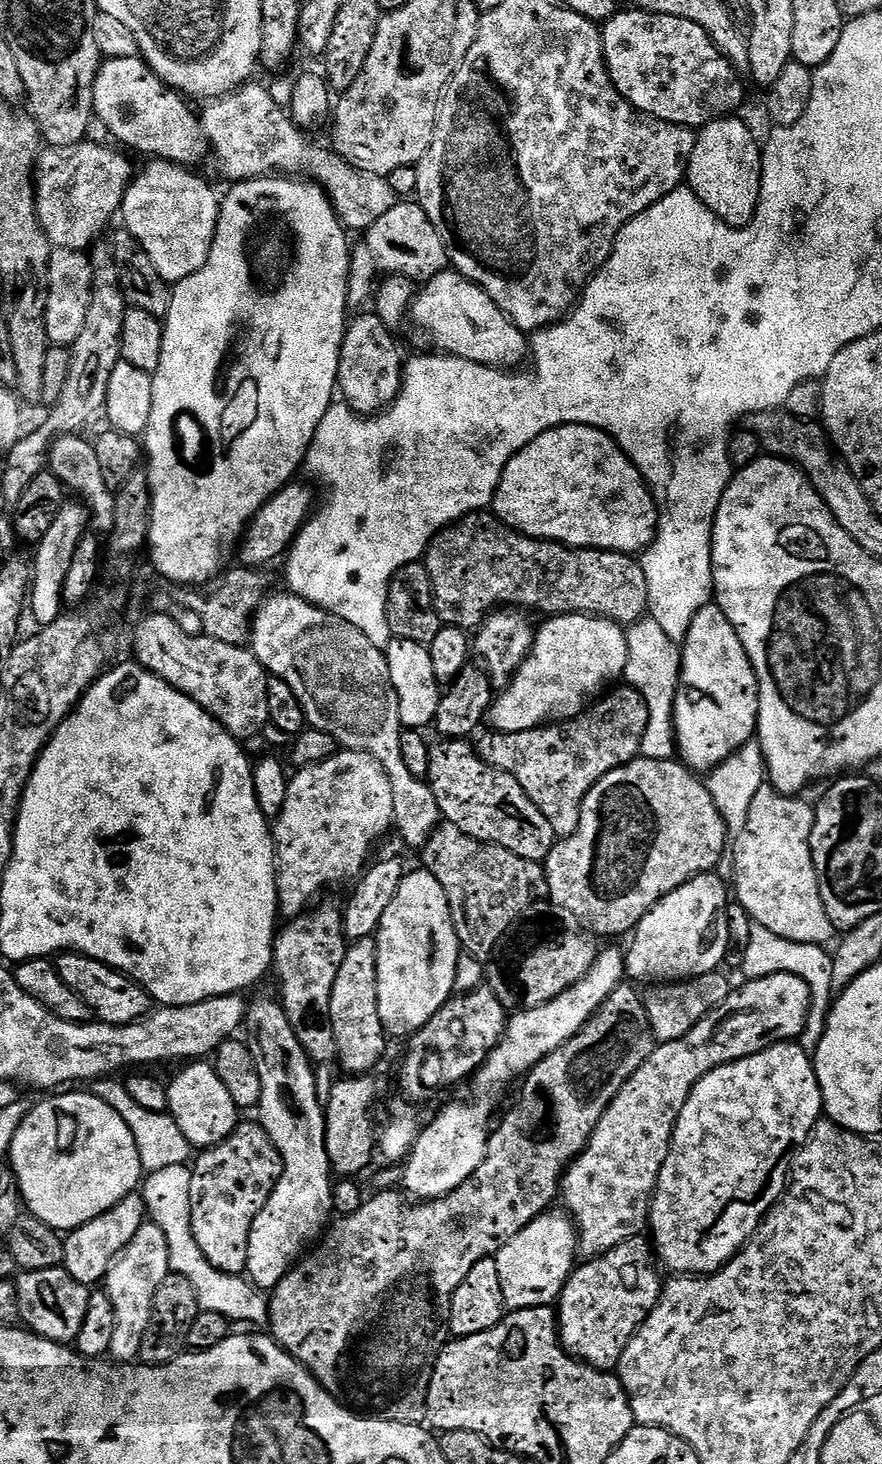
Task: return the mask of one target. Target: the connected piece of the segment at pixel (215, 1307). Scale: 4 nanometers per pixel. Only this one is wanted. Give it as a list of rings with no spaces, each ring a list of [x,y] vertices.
[[[187,1165],[166,1166],[163,1170],[149,1173],[142,1184],[145,1209],[151,1221],[166,1235],[170,1250],[169,1271],[186,1278],[194,1286],[201,1311],[218,1313],[234,1324],[252,1322],[265,1325],[268,1320],[267,1295],[245,1277],[228,1275],[211,1266],[195,1242],[190,1222],[191,1177],[192,1172]]]

